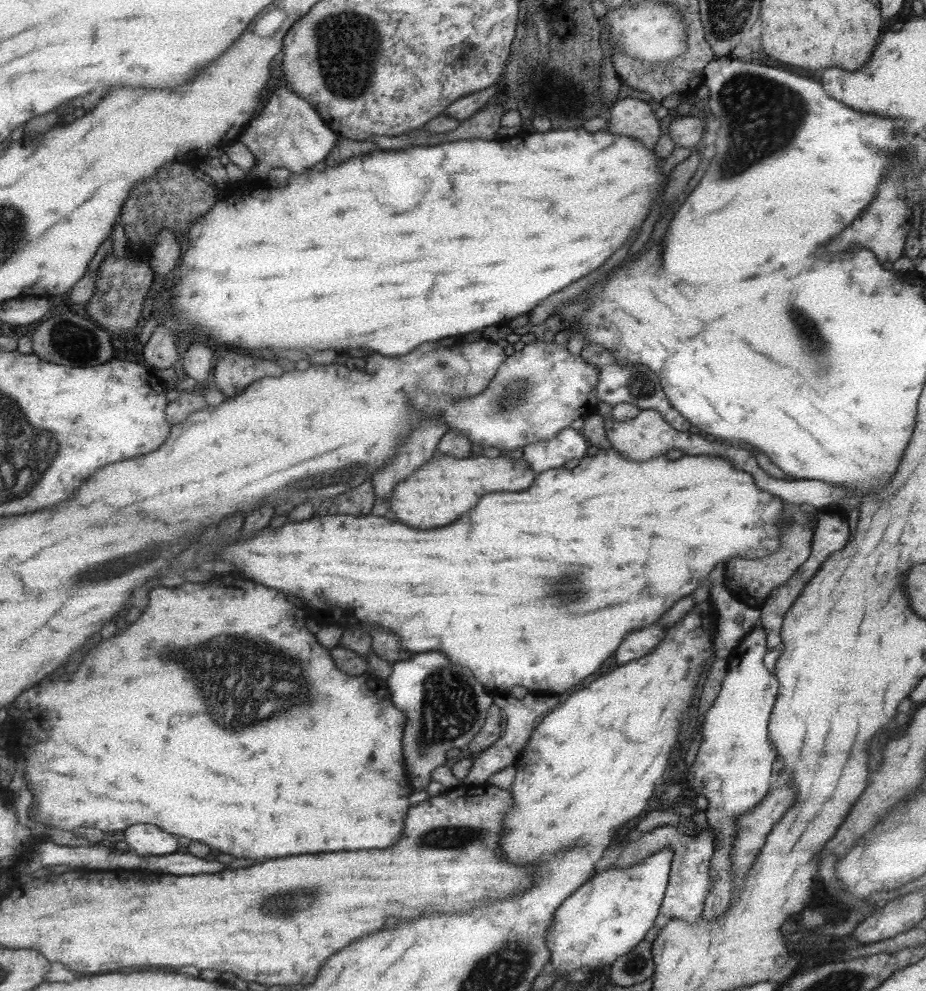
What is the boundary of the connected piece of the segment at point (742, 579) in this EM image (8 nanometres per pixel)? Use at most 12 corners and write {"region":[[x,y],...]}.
{"region":[[784,504],[780,548],[759,559],[731,558],[725,578],[750,609],[811,556],[811,517]]}

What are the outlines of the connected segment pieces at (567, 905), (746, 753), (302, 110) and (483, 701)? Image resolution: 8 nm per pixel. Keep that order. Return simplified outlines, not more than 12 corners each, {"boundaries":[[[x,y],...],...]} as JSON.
{"boundaries":[[[672,850],[590,876],[547,932],[555,972],[602,965],[656,924]],[[758,625],[727,658],[687,782],[716,835],[702,920],[732,897],[735,820],[769,788],[776,676]],[[275,89],[239,140],[246,180],[305,175],[339,140],[308,99]],[[414,653],[385,687],[407,717],[409,784],[483,728],[494,696],[467,667]]]}

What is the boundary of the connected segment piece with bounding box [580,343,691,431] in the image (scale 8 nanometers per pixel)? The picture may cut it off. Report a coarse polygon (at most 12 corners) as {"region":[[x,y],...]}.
{"region":[[587,343],[580,355],[597,367],[605,404],[656,410],[671,428],[691,423],[665,396],[660,378]]}

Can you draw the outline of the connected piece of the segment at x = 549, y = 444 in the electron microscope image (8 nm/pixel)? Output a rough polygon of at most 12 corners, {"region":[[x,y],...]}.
{"region":[[568,427],[522,448],[536,474],[581,459],[587,442]]}

